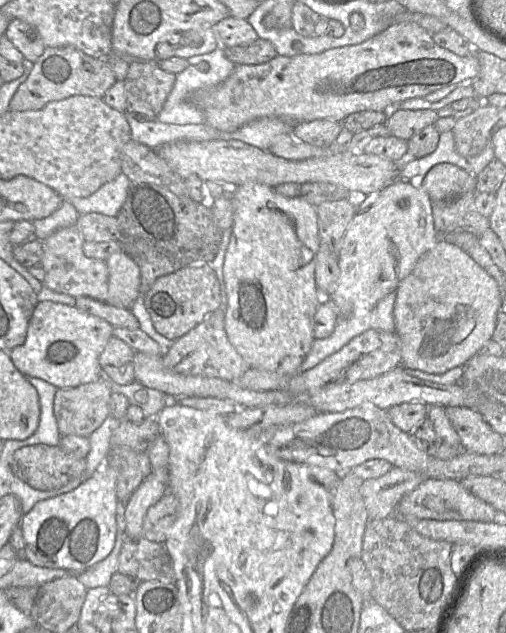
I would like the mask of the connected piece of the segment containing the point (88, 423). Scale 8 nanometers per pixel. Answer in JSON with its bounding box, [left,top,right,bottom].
[53,379,111,437]

